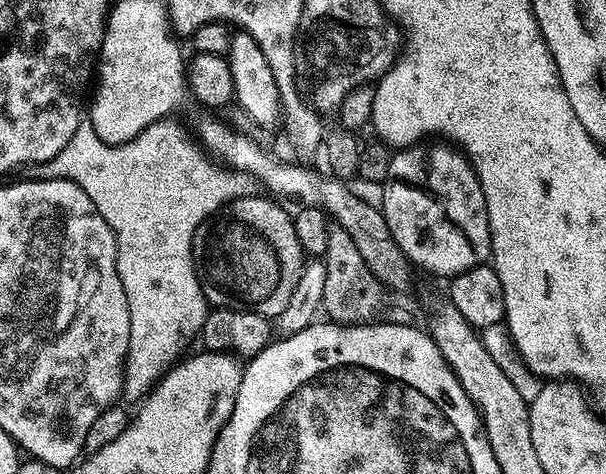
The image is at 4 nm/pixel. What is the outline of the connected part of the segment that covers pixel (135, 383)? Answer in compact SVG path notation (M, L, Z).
M83 120L79 124L79 128L75 128L75 136L71 136L71 140L67 140L67 144L63 144L63 152L59 152L59 156L55 156L49 162L36 163L28 167L27 170L28 177L33 180L39 178L66 178L75 184L79 184L79 188L83 188L83 192L87 192L87 196L91 196L91 204L95 204L99 216L103 216L103 220L107 220L107 224L113 230L113 235L117 241L117 271L119 272L119 280L123 284L123 292L127 292L127 308L131 312L131 340L129 341L129 351L125 357L125 389L123 391L123 398L124 401L133 402L132 404L140 403L144 399L145 395L153 389L158 378L178 357L176 354L181 348L181 337L184 334L196 335L200 331L201 325L205 322L207 303L201 291L201 285L197 279L195 264L193 263L193 233L199 228L199 224L203 224L203 220L210 218L220 206L224 206L229 201L231 192L233 192L229 190L235 189L237 186L236 180L238 181L236 177L230 176L224 169L214 165L203 153L202 147L192 137L189 139L185 135L184 128L179 123L173 121L177 120L153 122L147 128L143 128L143 132L139 132L139 136L135 136L130 142L124 142L118 146L108 146L103 140L97 138L93 125L88 120Z

